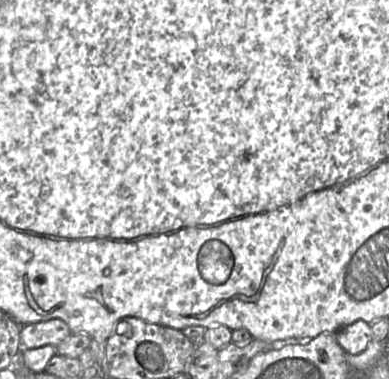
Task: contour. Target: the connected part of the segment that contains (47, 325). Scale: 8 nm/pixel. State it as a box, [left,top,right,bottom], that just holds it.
[20,319,71,349]

